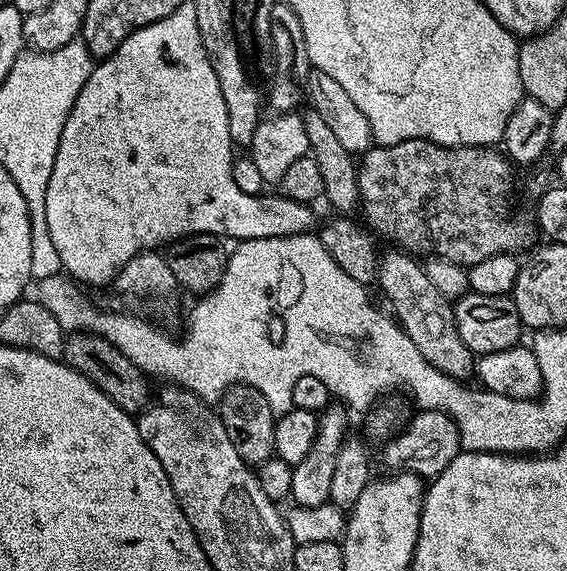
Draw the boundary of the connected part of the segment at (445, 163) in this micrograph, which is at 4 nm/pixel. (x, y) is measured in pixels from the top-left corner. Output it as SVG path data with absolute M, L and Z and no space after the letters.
M428 140L372 146L362 153L357 164L361 211L385 239L392 240L392 245L411 254L423 252L427 256L449 258L449 262L470 266L484 258L493 258L493 254L526 253L536 243L537 225L528 217L527 220L523 216L516 220L507 217L507 203L515 188L516 169L502 151L495 151L499 150L491 146L446 148Z

